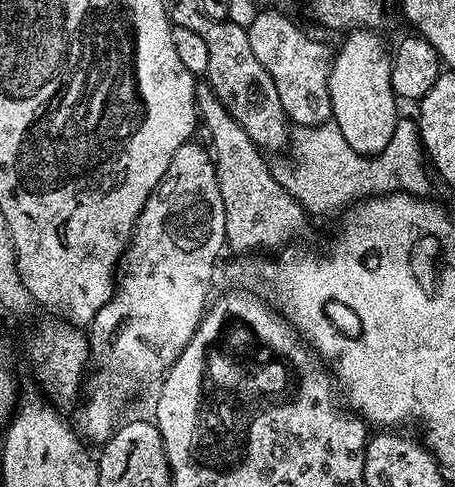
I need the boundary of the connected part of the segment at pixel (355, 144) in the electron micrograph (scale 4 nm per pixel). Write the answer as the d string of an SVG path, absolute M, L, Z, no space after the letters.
M356 28L346 36L333 53L328 78L328 94L332 102L330 111L332 122L339 128L348 146L360 154L373 157L384 150L392 136L396 114L396 97L390 77L391 53L386 52L377 31L369 28Z

